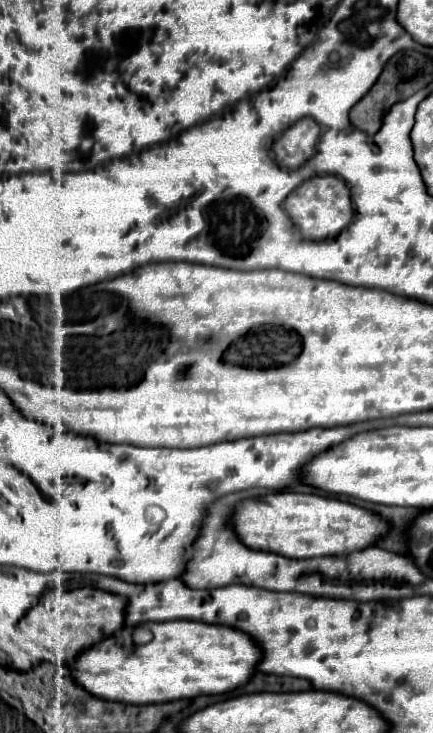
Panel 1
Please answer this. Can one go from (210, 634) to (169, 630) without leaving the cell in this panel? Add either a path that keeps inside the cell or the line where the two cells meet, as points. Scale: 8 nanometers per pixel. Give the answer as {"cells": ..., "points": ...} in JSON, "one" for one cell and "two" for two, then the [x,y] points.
{"cells":"one","points":[[190,628]]}

